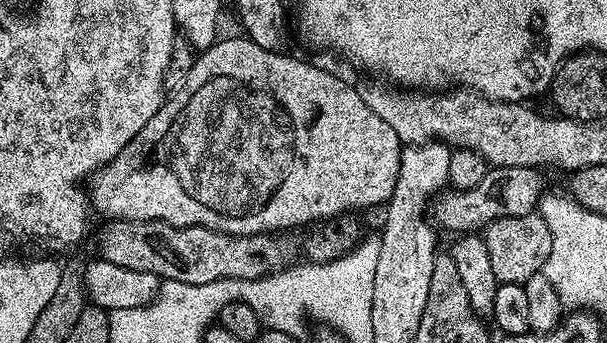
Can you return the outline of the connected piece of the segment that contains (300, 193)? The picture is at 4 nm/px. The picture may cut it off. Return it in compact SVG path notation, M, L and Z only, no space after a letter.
M225 37L218 38L216 43L204 48L196 56L194 63L191 65L191 71L187 75L187 79L183 81L180 88L172 92L162 102L161 108L155 113L155 117L151 117L151 121L147 121L147 125L143 125L143 129L138 133L130 143L125 145L123 149L109 162L108 170L112 171L134 171L135 174L141 175L145 171L145 175L149 179L153 179L153 183L157 187L161 187L165 183L165 179L197 179L197 183L202 187L202 191L161 191L158 195L101 195L95 199L95 211L101 215L109 214L109 217L120 217L122 219L130 219L131 221L151 221L152 219L159 219L164 223L170 223L176 227L206 227L207 229L215 229L222 231L228 235L263 235L266 233L285 233L290 229L288 227L301 227L304 223L317 223L320 219L329 219L325 221L333 221L338 217L348 216L350 213L357 213L353 211L361 211L364 207L377 207L388 203L392 197L392 191L395 189L396 179L399 177L400 157L403 144L401 138L395 133L395 129L391 129L391 125L387 125L387 121L382 121L376 113L367 109L367 105L363 101L360 90L356 86L352 87L345 79L340 79L337 75L332 75L329 71L324 71L321 67L316 67L313 63L304 63L301 59L296 59L293 55L281 55L280 50L268 51L263 49L263 45L255 45L255 41L251 41L248 37L240 37L241 39L225 39Z

